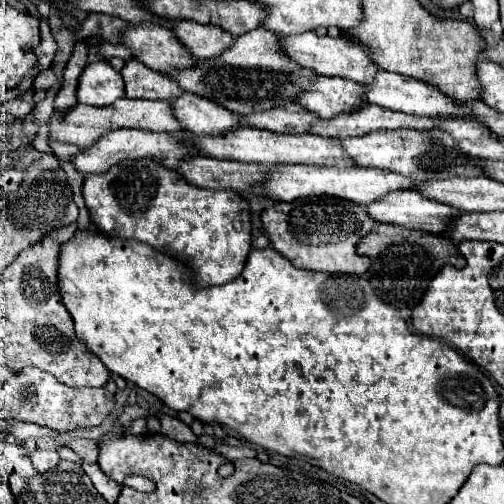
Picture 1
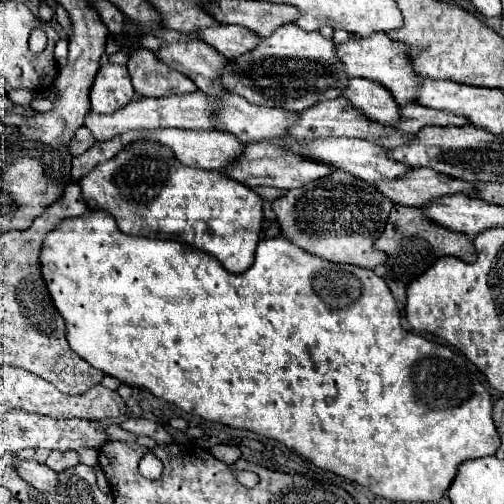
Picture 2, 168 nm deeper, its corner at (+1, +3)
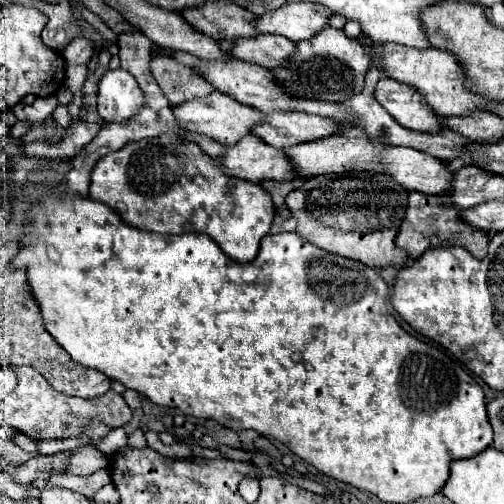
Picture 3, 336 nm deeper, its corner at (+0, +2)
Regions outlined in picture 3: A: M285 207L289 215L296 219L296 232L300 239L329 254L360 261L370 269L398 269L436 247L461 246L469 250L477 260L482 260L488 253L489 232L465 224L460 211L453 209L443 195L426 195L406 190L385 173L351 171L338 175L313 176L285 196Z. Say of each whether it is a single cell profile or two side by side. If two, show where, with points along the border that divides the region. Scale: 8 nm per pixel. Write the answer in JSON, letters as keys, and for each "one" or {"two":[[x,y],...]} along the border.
{"A":{"two":[[409,191],[407,193],[404,216],[394,236],[394,243],[406,254],[408,261]]}}

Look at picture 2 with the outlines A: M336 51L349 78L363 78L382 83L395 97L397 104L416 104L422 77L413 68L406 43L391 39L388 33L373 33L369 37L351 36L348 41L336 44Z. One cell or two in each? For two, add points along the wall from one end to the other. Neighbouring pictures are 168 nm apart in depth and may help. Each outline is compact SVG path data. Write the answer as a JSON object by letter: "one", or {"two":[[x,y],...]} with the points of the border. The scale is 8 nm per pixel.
{"A":"one"}

